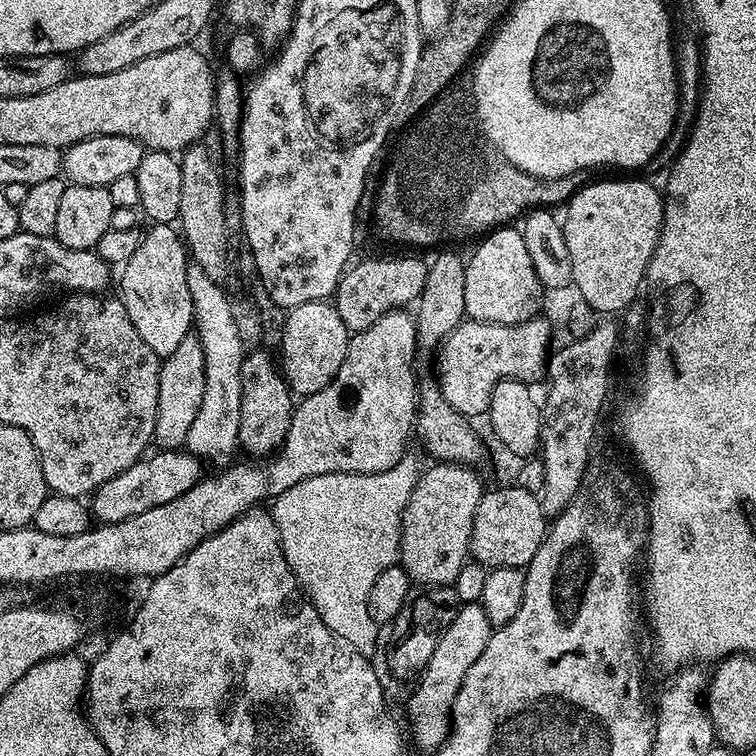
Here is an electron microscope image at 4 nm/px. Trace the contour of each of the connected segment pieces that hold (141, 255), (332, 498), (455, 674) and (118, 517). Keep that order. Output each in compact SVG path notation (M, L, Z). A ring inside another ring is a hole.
M152 224L149 232L145 231L138 242L138 250L130 257L130 262L122 266L124 272L120 276L119 299L126 306L126 314L130 314L130 322L134 322L134 330L142 334L142 342L154 350L158 357L174 354L175 348L193 331L192 299L188 285L188 266L190 253L182 239L181 233L171 224Z
M405 454L396 466L386 470L384 473L318 474L317 476L306 478L306 482L298 482L298 486L290 486L290 490L286 490L281 496L276 497L270 508L274 522L278 526L280 545L286 554L286 562L290 566L290 570L294 570L303 595L308 597L308 601L318 610L322 622L326 622L326 626L330 626L330 630L334 634L338 634L338 638L350 642L350 646L354 646L354 650L358 650L369 658L375 657L376 643L379 642L380 632L382 632L381 625L377 624L376 619L372 617L372 607L368 605L370 602L370 590L374 590L374 582L378 582L378 574L382 574L382 570L393 567L400 559L402 514L406 510L406 502L410 502L410 494L418 482L421 471L422 464L419 464L411 454Z
M461 603L457 607L454 622L450 622L450 626L446 626L446 630L438 638L438 646L434 646L430 662L426 662L415 681L416 693L408 700L408 724L412 727L412 740L418 747L435 750L446 742L448 733L452 730L452 707L466 678L466 670L470 670L470 666L478 662L493 631L494 626L490 618L486 618L486 610L480 603Z
M177 449L160 450L158 454L144 456L127 467L122 474L108 479L91 495L91 515L103 524L117 524L132 518L134 514L152 510L165 502L181 497L203 477L203 461L192 453ZM152 456L152 457L151 457Z

